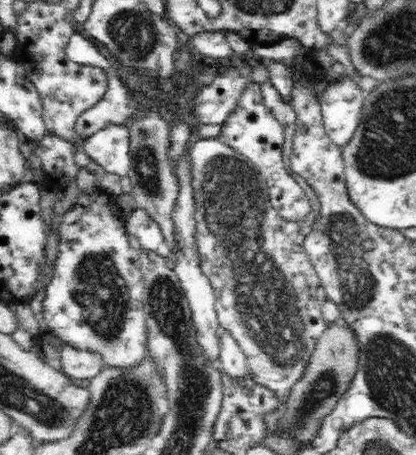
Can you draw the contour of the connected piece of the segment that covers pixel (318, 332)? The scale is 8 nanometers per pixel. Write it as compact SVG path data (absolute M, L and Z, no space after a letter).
M216 137L216 138L207 138L198 140L197 143L194 143L191 148L191 157L192 164L194 165L194 187L196 190L196 220L197 220L197 236L198 251L200 252L200 258L202 258L202 270L210 282L212 282L212 288L214 288L214 297L215 297L215 308L216 313L218 314L218 319L220 320L220 325L222 329L228 330L238 344L240 348L246 354L247 365L249 366L249 372L252 375L252 378L256 382L278 392L280 400L284 400L284 405L276 411L276 413L270 413L266 415L266 422L268 422L268 433L275 428L275 423L277 419L281 416L281 413L285 410L285 403L292 389L292 386L300 376L304 374L306 365L308 364L309 357L312 355L312 352L315 350L317 339L327 330L327 322L324 321L322 317L322 305L328 301L329 297L324 289L323 283L320 281L318 274L313 269L312 264L310 263L307 254L303 250L303 241L305 236L310 234L313 231L313 227L320 220L320 198L316 194L316 190L312 186L306 183L306 180L302 176L295 175L295 179L298 181L298 185L302 185L302 189L306 191L306 194L309 194L310 204L312 204L313 210L309 217L306 217L305 222L285 222L284 219L280 218L280 215L277 214L277 211L273 209L271 199L269 198L270 188L267 186L264 176L261 174L261 171L258 170L250 162L250 159L246 155L242 155L238 151L235 151L232 147L229 147L226 143Z

